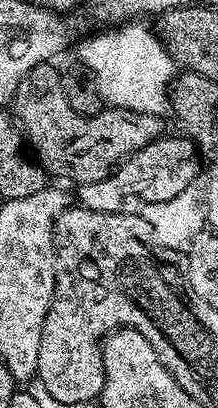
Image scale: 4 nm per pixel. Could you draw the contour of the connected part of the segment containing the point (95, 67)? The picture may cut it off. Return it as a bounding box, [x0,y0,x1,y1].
[78,20,177,116]

